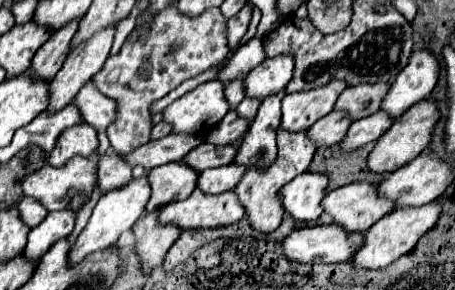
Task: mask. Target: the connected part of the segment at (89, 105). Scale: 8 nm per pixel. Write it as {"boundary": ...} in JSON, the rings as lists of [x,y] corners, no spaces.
{"boundary":[[[86,81],[86,85],[82,85],[82,89],[74,97],[72,105],[76,105],[82,119],[96,129],[104,131],[106,125],[110,125],[110,121],[114,121],[114,109],[116,109],[114,101],[110,101],[108,97],[98,93],[98,89],[94,87],[92,81]]]}

